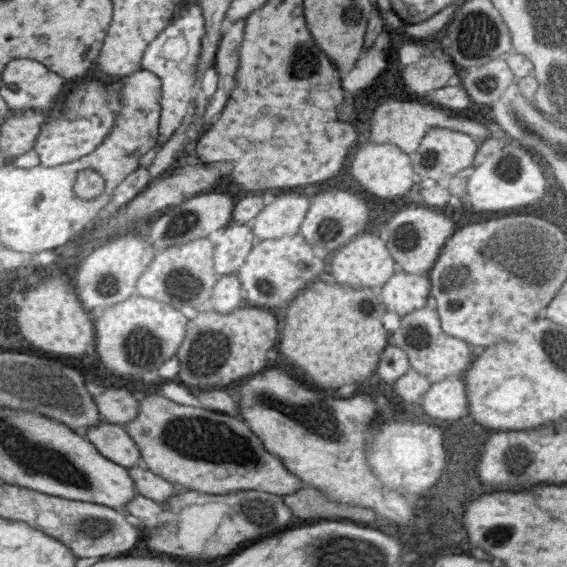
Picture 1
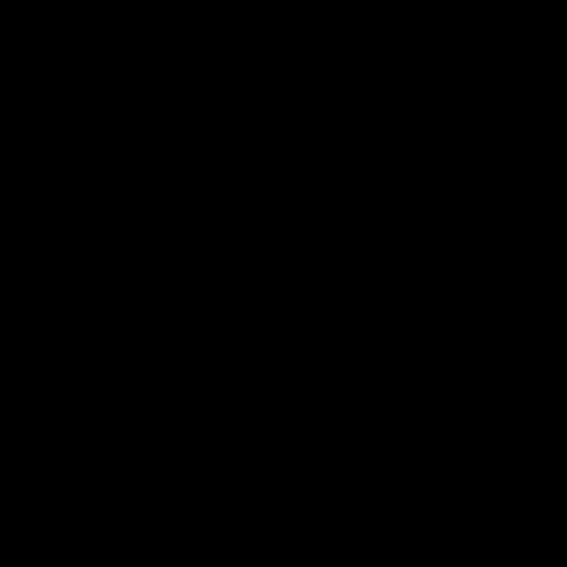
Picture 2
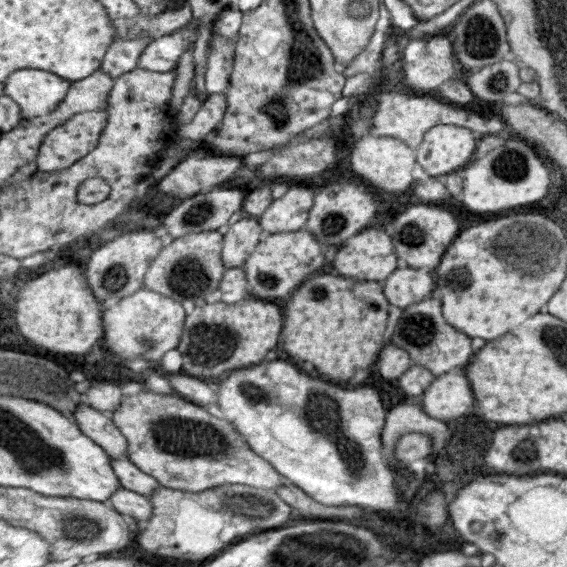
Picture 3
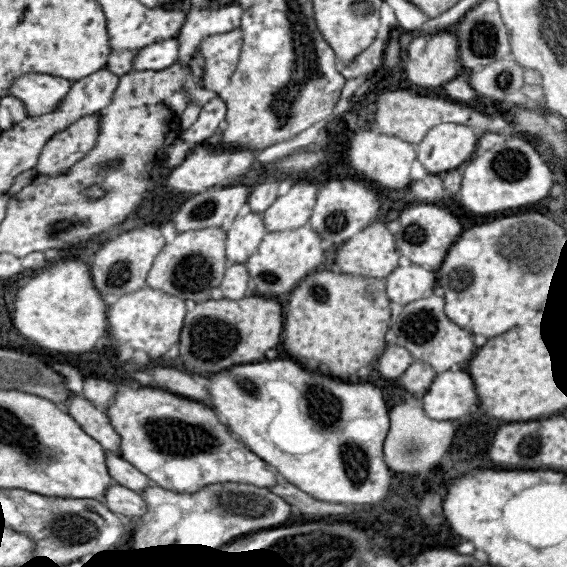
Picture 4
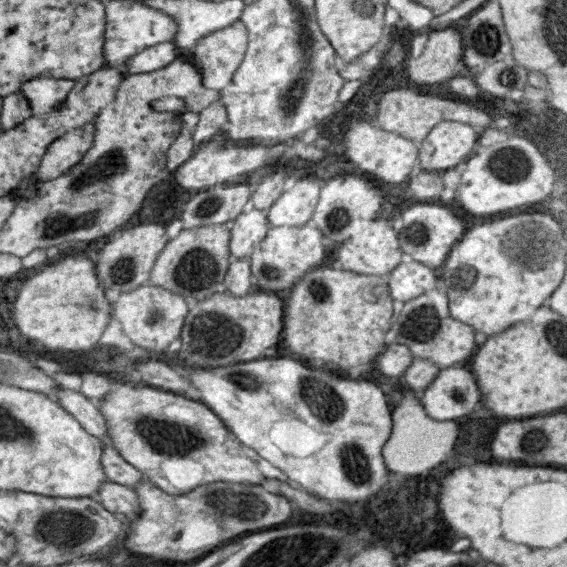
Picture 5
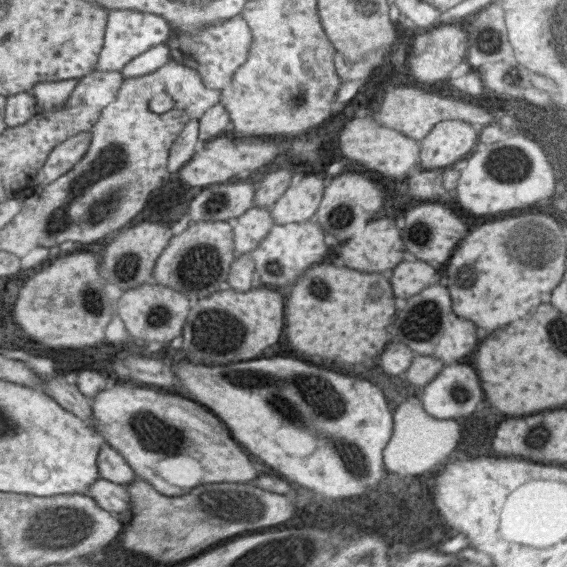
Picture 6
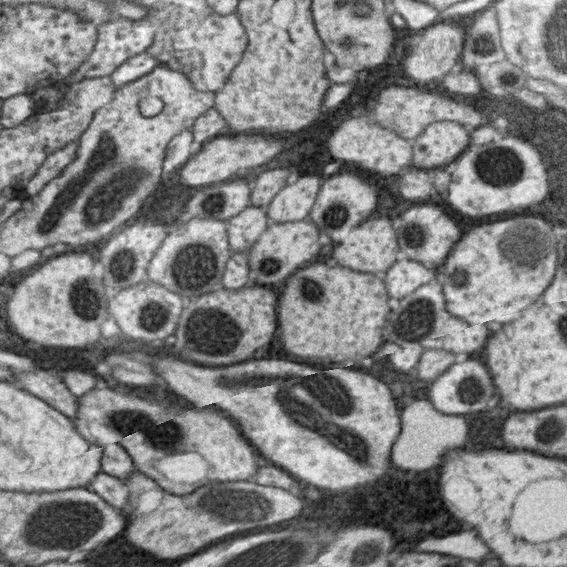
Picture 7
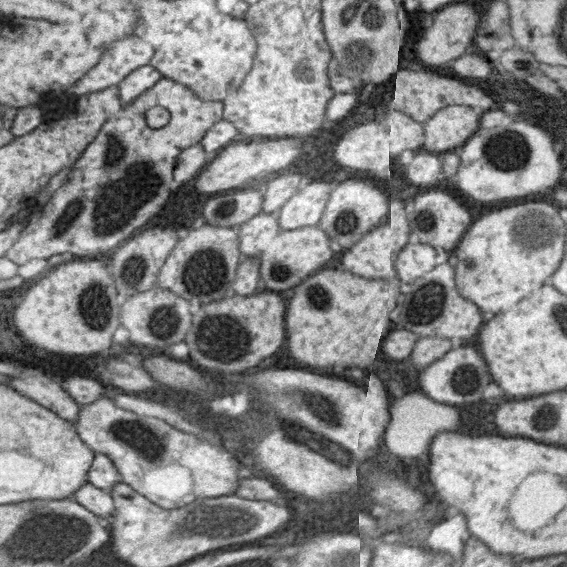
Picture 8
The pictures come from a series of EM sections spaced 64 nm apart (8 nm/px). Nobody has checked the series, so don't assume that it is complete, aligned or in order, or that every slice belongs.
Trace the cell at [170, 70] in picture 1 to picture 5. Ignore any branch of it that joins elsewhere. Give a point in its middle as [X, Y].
[157, 58]

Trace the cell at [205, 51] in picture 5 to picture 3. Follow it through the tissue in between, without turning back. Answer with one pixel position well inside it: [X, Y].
[222, 53]

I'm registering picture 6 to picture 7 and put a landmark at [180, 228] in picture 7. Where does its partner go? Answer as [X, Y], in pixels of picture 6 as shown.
[188, 226]

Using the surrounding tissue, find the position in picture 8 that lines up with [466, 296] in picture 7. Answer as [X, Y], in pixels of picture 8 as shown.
[475, 282]

